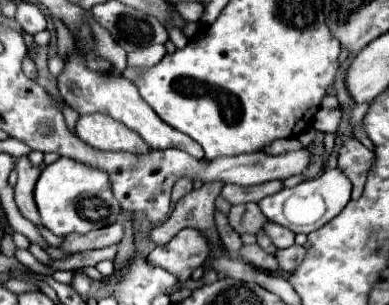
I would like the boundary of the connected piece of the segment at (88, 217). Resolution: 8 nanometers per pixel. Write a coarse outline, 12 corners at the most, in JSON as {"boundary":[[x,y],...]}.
{"boundary":[[72,158],[46,166],[34,200],[56,236],[114,224],[104,170]]}

